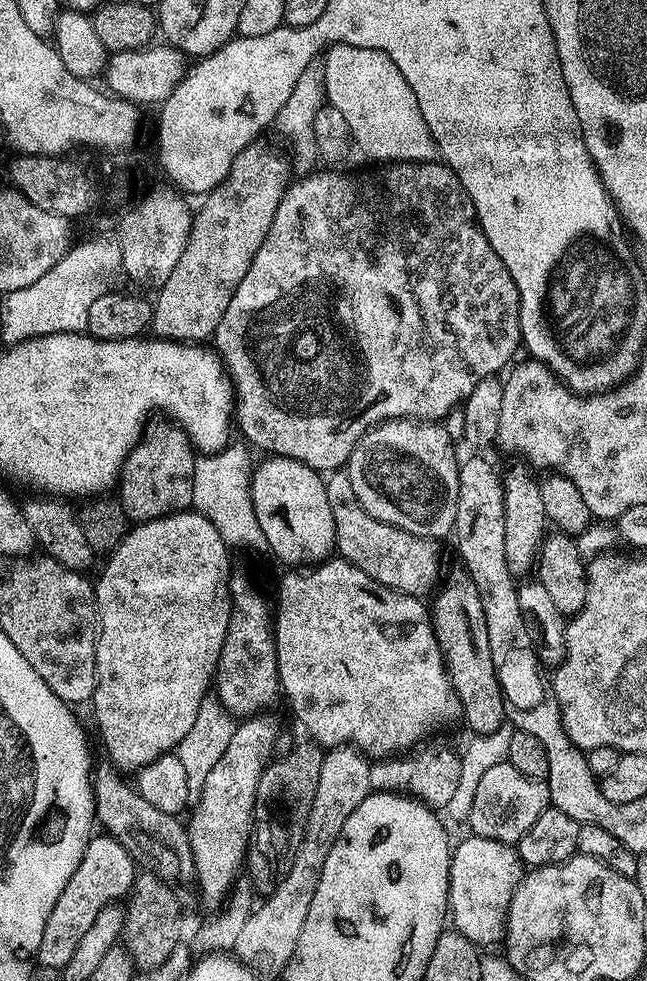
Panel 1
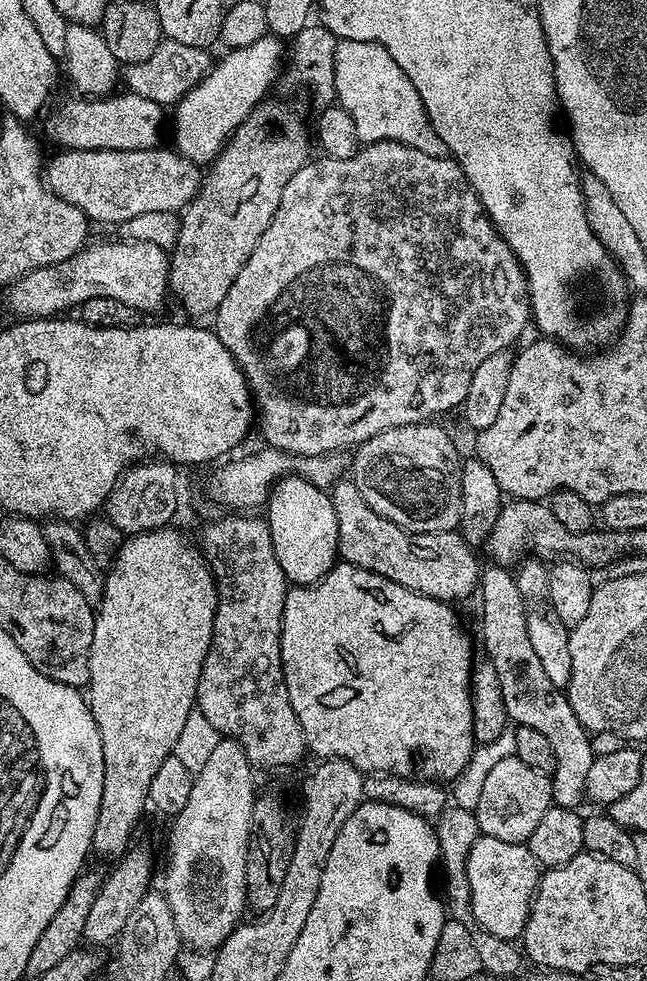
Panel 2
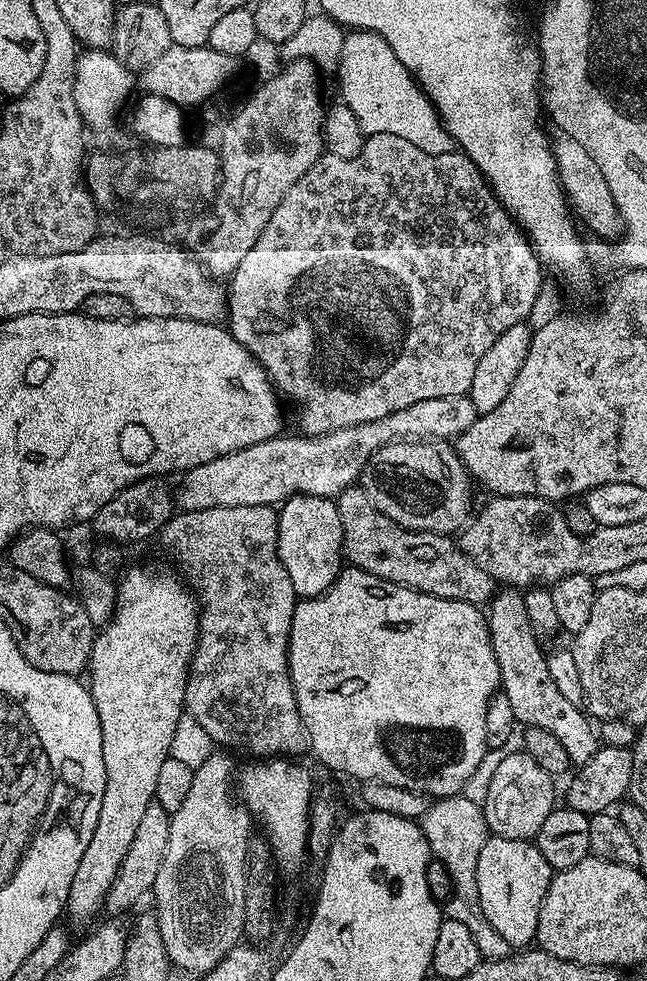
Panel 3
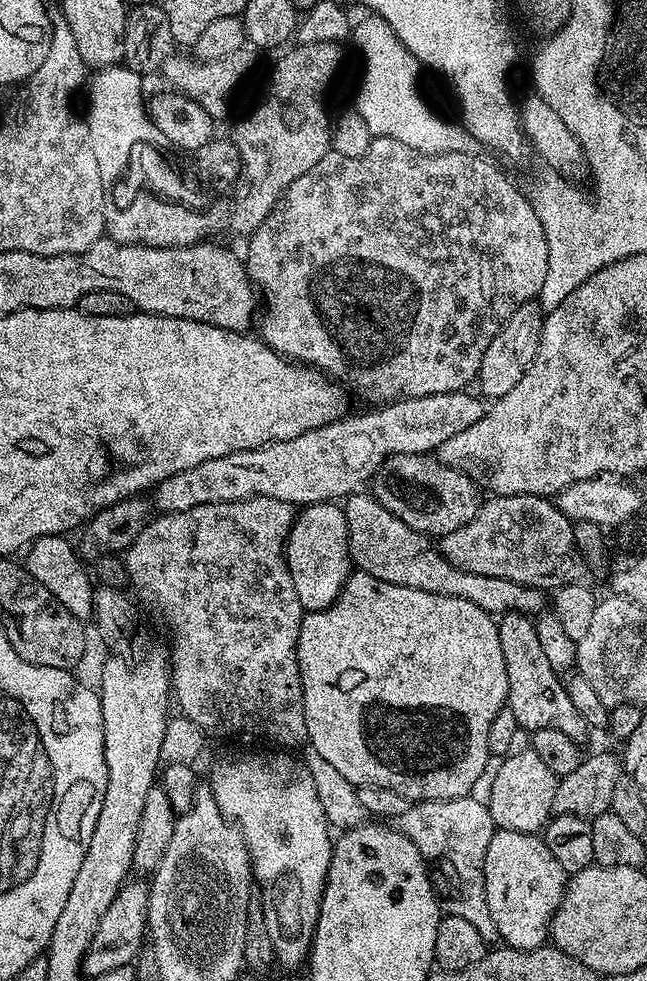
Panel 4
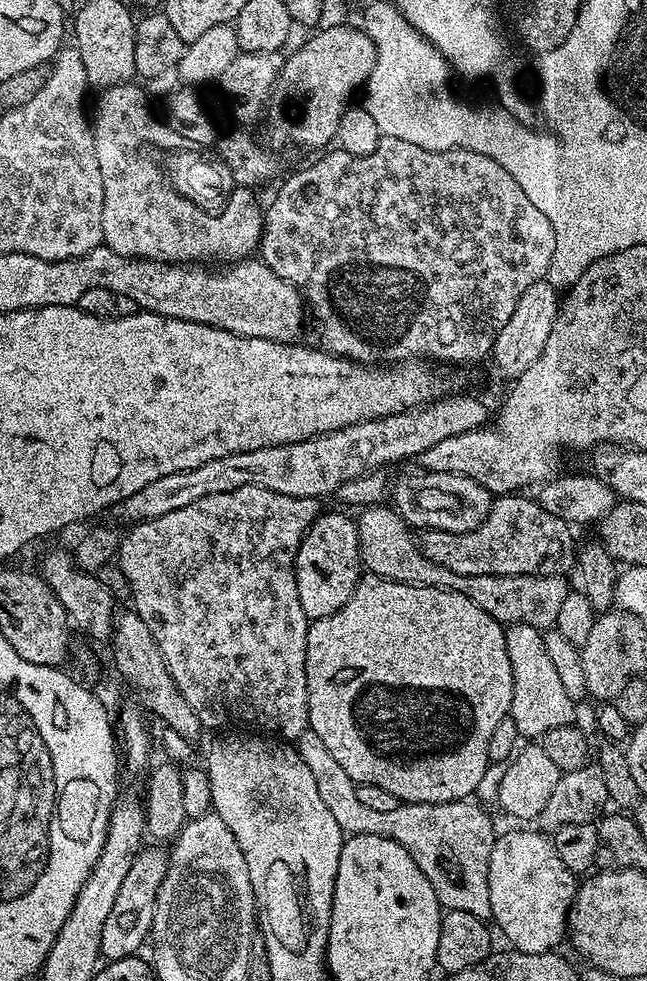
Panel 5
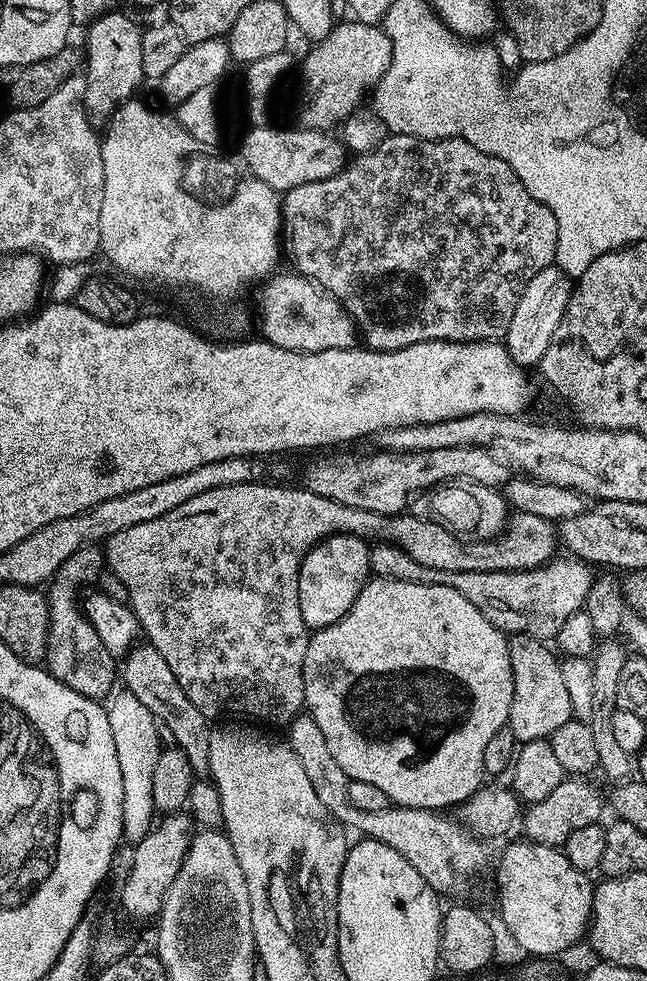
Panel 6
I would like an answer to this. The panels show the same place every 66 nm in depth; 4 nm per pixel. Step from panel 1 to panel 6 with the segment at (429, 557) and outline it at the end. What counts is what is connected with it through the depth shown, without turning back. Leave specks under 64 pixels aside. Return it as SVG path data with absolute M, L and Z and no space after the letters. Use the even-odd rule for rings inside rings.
M376 542L369 547L368 550L368 567L373 577L381 580L401 580L402 582L418 582L419 584L445 584L454 590L458 590L458 594L462 594L462 598L467 598L470 602L474 602L474 606L478 606L478 610L482 610L482 614L486 614L486 618L490 618L490 622L494 622L496 628L502 629L506 634L519 634L521 636L536 636L545 642L551 641L557 634L558 630L562 630L562 622L566 622L566 618L570 618L570 614L581 611L588 597L588 591L594 579L594 572L589 565L583 560L575 558L564 558L568 560L560 560L561 558L553 558L548 563L531 568L530 570L514 570L513 572L451 572L450 570L430 570L430 566L421 566L419 562L414 562L414 558L410 558L410 554L406 554L406 550L402 550L393 544Z

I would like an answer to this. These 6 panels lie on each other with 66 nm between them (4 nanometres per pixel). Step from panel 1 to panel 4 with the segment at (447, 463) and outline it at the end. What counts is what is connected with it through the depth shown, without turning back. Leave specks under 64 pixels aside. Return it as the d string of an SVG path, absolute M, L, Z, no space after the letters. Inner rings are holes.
M432 454L387 456L372 475L370 492L390 514L402 518L406 526L433 538L450 534L450 530L458 530L458 526L466 526L482 503L481 493L471 478L440 463Z

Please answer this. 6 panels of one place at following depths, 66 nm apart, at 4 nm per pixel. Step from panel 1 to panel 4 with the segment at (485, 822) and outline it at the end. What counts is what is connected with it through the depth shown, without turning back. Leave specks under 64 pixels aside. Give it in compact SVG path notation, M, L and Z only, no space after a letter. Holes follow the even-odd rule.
M530 746L513 751L501 759L498 774L494 774L494 786L490 789L490 802L487 804L490 818L496 823L497 828L539 833L554 815L554 794L557 783L558 777L554 774L554 770L544 765L542 758L538 758L538 754L534 754Z

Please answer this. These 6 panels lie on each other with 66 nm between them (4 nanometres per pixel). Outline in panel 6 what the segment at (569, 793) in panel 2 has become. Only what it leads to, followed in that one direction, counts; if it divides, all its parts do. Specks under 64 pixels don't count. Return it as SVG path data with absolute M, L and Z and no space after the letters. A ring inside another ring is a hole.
M516 634L508 642L514 698L506 727L520 742L529 738L547 738L554 730L558 730L558 726L563 726L567 720L573 719L570 694L562 679L560 660L557 653L548 647L545 641L536 636Z

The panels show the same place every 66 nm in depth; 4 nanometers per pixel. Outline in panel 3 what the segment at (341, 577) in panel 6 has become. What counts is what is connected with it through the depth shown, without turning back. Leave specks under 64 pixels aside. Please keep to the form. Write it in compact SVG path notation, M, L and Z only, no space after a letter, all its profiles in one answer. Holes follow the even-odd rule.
M291 496L278 508L278 558L294 582L297 597L317 596L326 591L338 578L344 559L342 518L338 518L335 499L327 496Z

